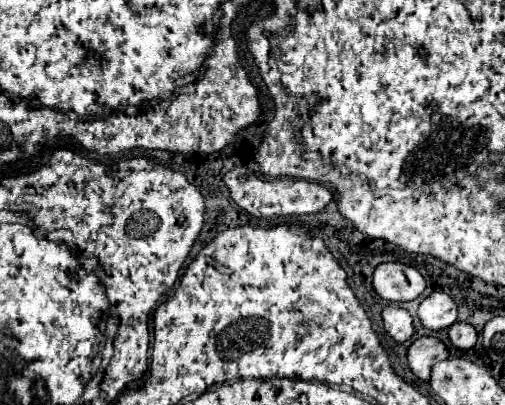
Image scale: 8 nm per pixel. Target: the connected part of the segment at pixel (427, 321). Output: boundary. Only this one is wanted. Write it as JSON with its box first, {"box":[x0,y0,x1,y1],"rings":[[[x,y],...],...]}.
{"box":[418,291,458,331],"rings":[[[434,291],[420,303],[418,317],[426,329],[440,331],[440,329],[450,327],[456,321],[458,307],[450,295],[442,291]]]}

